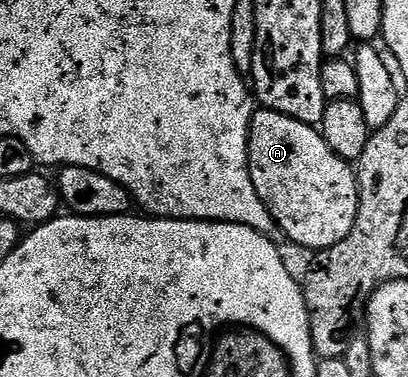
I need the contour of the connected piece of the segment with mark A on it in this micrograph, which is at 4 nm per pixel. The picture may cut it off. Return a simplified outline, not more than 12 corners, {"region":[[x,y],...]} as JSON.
{"region":[[257,109],[248,167],[289,243],[350,236],[356,171],[317,127]]}

